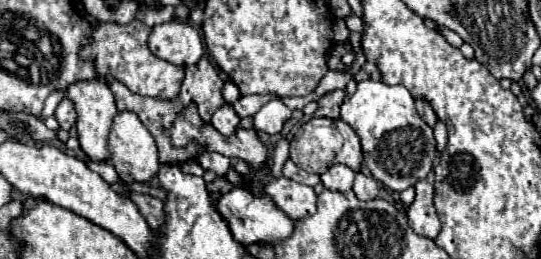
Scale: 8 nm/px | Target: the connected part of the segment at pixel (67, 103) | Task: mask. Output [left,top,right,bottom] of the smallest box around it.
[55,97,77,131]

